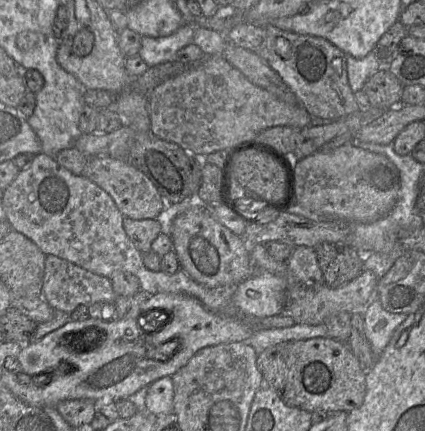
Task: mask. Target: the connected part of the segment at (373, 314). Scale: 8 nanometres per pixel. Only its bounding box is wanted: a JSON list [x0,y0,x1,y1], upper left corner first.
[362,297,407,357]

